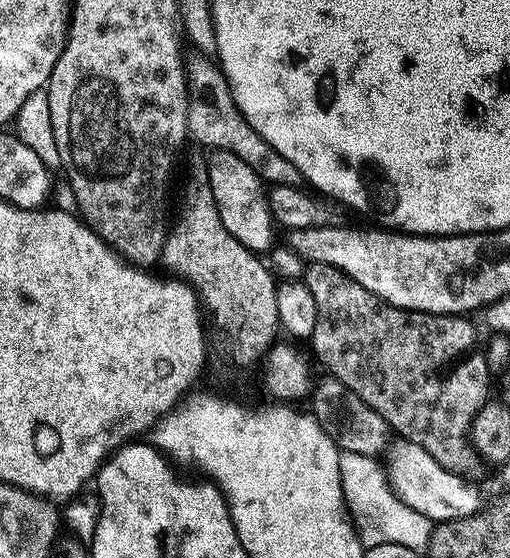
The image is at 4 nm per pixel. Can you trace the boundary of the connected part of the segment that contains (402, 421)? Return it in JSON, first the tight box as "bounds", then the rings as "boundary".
{"bounds":[302,264,490,478],"boundary":[[[308,264],[302,277],[307,284],[310,294],[314,294],[314,306],[318,306],[318,322],[314,322],[314,334],[310,337],[310,345],[316,351],[316,356],[325,364],[327,375],[334,376],[341,381],[347,388],[347,391],[354,397],[360,396],[359,403],[365,408],[371,408],[381,415],[388,423],[389,429],[401,432],[411,443],[417,444],[431,454],[438,463],[446,469],[458,469],[459,475],[468,478],[471,472],[475,470],[476,464],[472,461],[474,457],[474,448],[470,443],[470,433],[472,431],[472,419],[482,410],[484,404],[489,403],[488,380],[490,380],[490,370],[468,370],[468,358],[464,358],[464,352],[468,348],[468,338],[478,338],[478,328],[471,324],[469,317],[464,314],[449,314],[443,316],[434,312],[415,312],[410,308],[395,308],[392,304],[385,304],[378,299],[375,293],[366,290],[342,269],[335,268],[329,264]]]}

